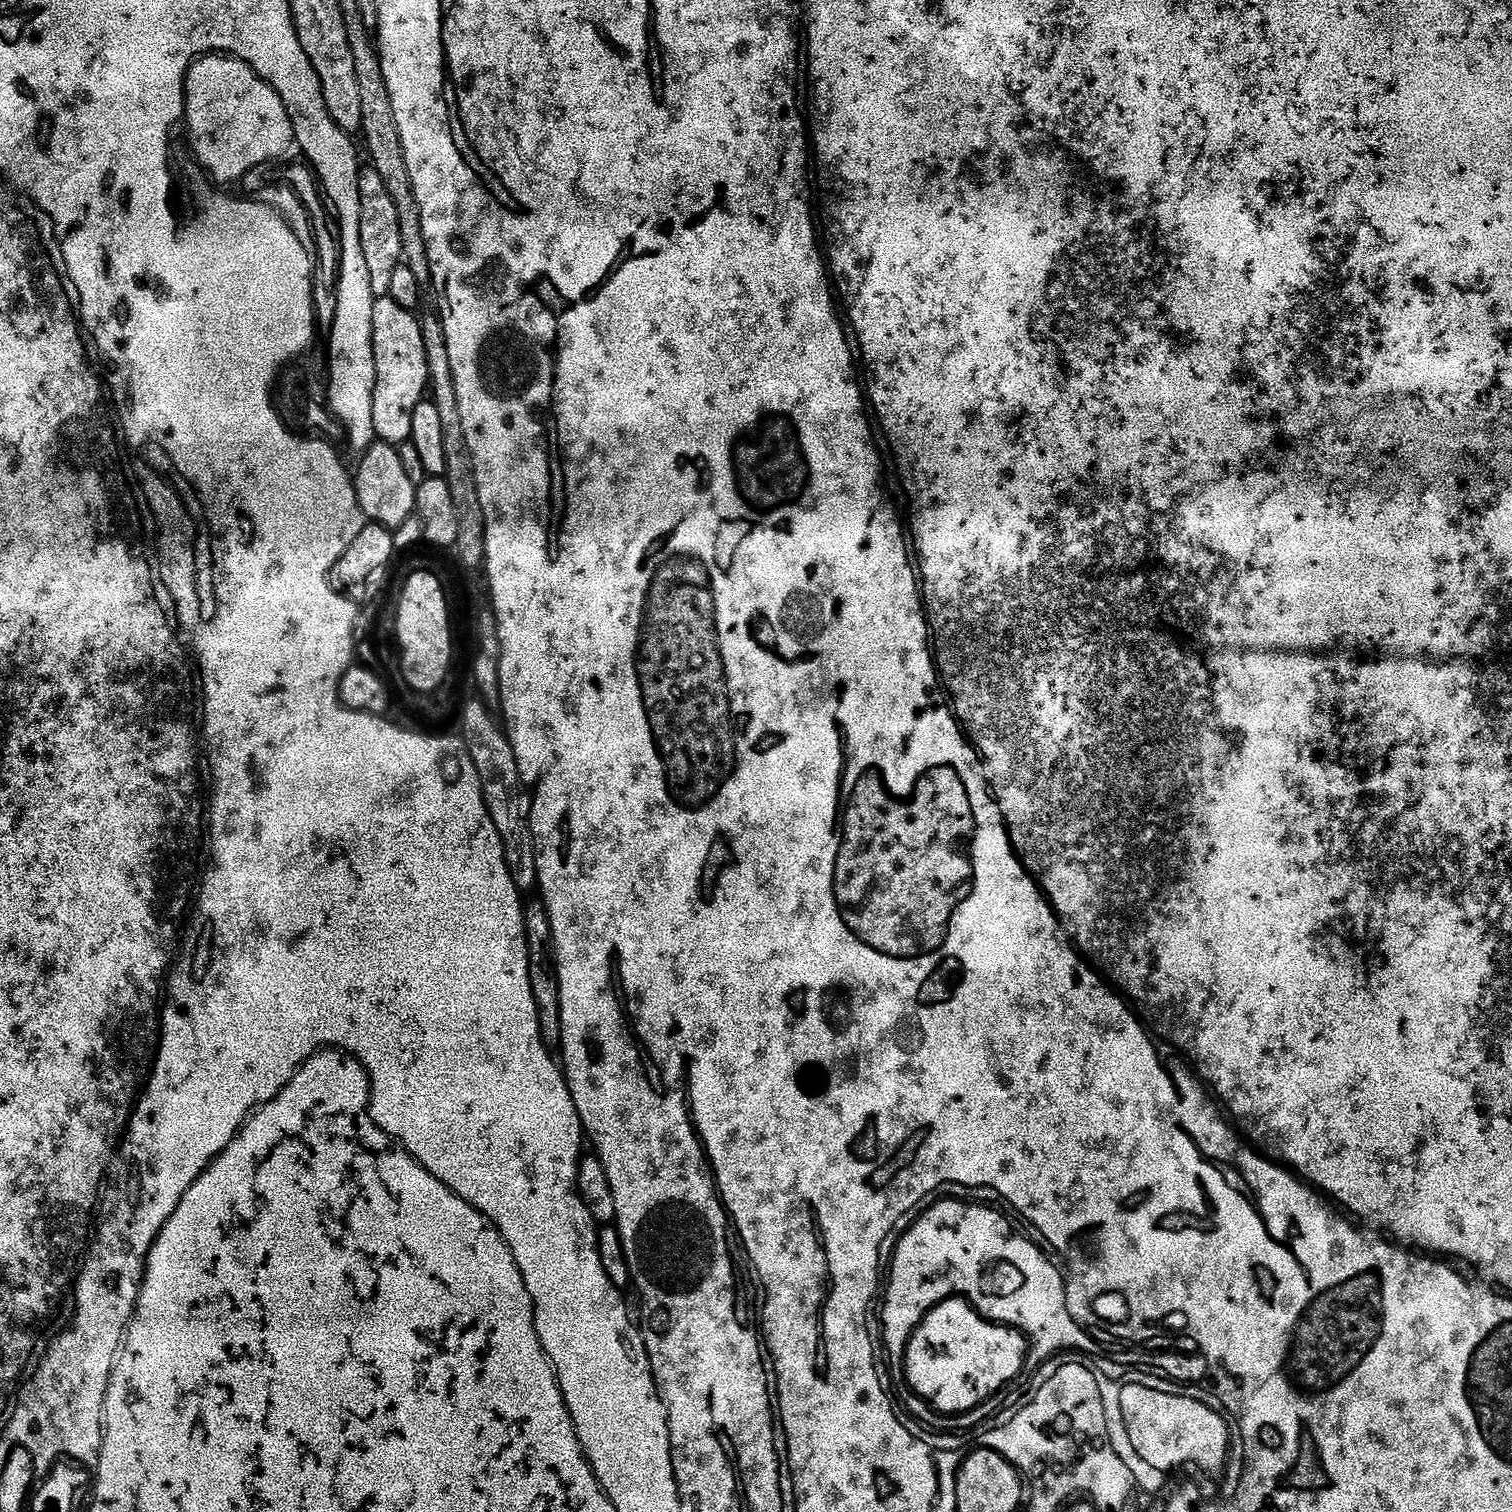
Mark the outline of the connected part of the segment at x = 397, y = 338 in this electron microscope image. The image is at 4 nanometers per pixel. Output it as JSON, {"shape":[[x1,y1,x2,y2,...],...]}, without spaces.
{"shape":[[378,296,374,302,374,314,370,325,370,363,376,371,376,378,370,388,370,402,374,406,374,430,376,440,385,444,401,445,411,440,410,418,414,418,414,406,425,399,428,382,428,363,424,335,420,329,421,321,417,313,398,306,391,296]]}

